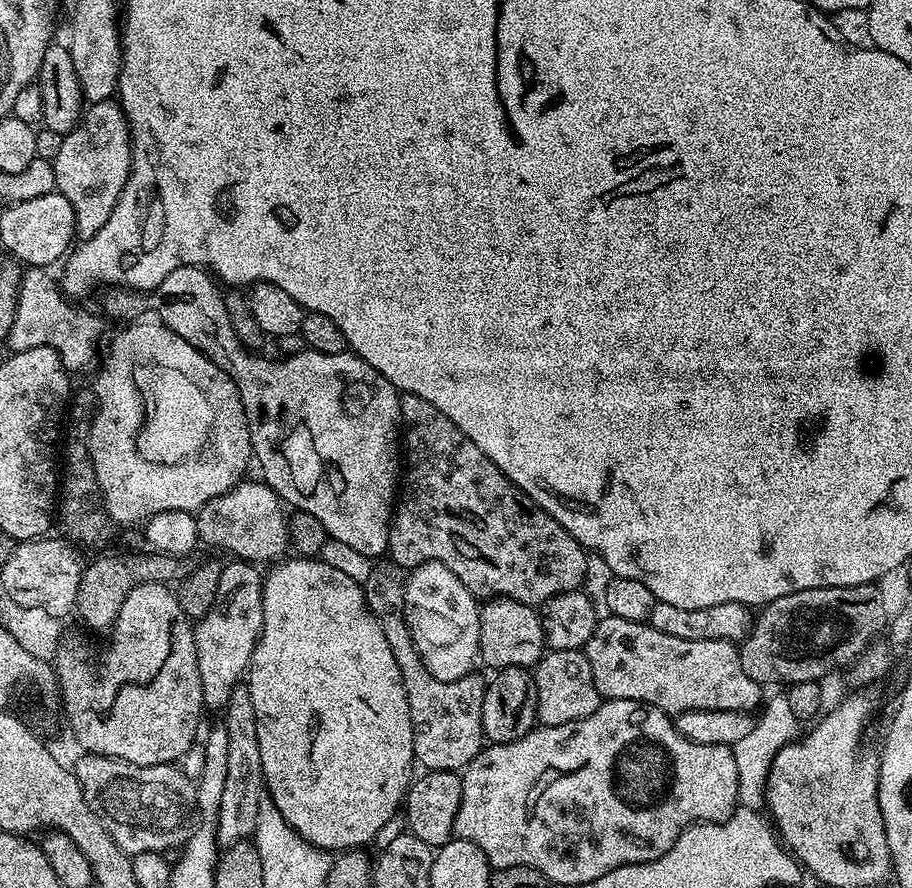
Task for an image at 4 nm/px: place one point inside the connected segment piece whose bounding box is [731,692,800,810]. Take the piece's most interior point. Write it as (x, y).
(777, 727)

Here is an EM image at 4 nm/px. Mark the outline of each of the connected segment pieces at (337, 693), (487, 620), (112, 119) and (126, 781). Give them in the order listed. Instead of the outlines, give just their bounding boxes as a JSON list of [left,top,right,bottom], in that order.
[[246,558,414,850],[480,598,546,670],[52,98,132,241],[74,754,198,857]]

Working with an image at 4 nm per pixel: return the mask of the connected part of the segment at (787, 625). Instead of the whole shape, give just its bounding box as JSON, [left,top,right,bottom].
[739,583,887,686]

